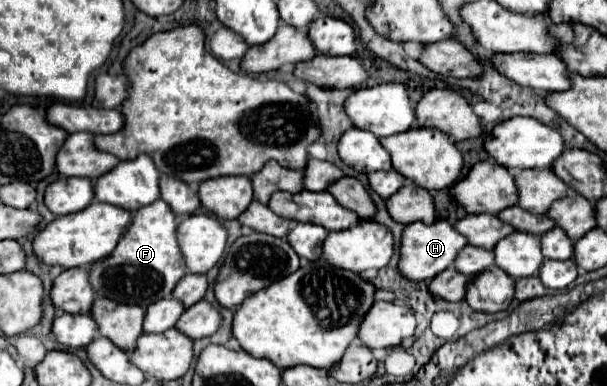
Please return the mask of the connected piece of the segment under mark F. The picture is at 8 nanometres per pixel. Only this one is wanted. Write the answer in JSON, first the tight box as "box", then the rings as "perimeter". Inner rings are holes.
{"box":[89,199,187,307],"perimeter":[[[163,199],[139,209],[115,251],[107,259],[93,263],[89,269],[91,285],[97,297],[141,307],[171,297],[171,291],[185,273],[187,267],[177,241],[177,219]]]}

